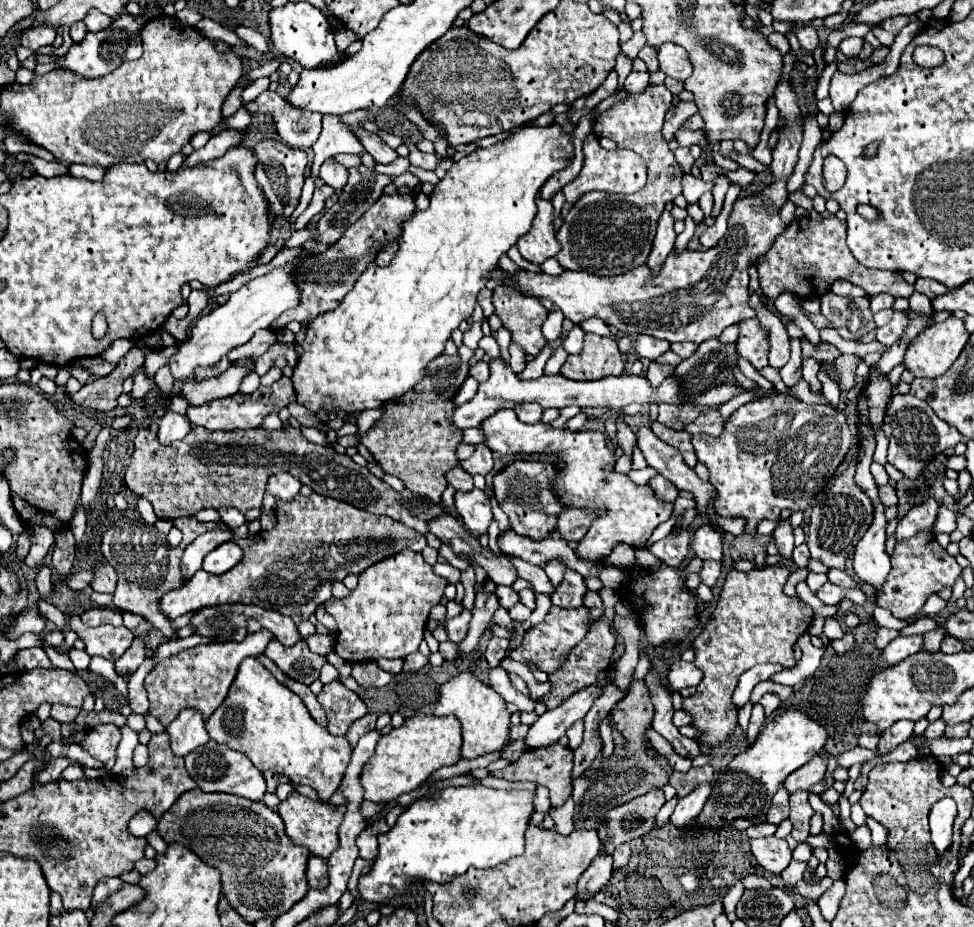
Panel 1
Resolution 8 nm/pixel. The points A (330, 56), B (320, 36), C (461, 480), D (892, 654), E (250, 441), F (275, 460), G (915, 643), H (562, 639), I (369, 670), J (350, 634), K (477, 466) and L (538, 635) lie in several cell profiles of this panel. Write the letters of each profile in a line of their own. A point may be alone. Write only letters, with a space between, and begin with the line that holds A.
A B
C
D G
E F
H L
I
J
K

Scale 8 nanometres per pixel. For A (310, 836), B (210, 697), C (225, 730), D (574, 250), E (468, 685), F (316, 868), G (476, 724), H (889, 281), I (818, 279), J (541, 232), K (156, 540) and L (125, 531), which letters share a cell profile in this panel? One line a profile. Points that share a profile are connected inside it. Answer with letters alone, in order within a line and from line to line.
A
B
C
D
E G
F
H I
J
K L

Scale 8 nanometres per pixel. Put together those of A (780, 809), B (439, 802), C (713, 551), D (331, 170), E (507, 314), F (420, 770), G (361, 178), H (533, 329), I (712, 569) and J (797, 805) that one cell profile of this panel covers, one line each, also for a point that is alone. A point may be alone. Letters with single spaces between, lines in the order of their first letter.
A
B
C
D
E H
F
G
I
J

